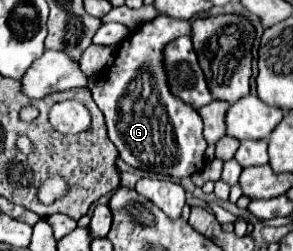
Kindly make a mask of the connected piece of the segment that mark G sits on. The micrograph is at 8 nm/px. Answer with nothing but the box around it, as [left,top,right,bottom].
[89,17,207,179]

